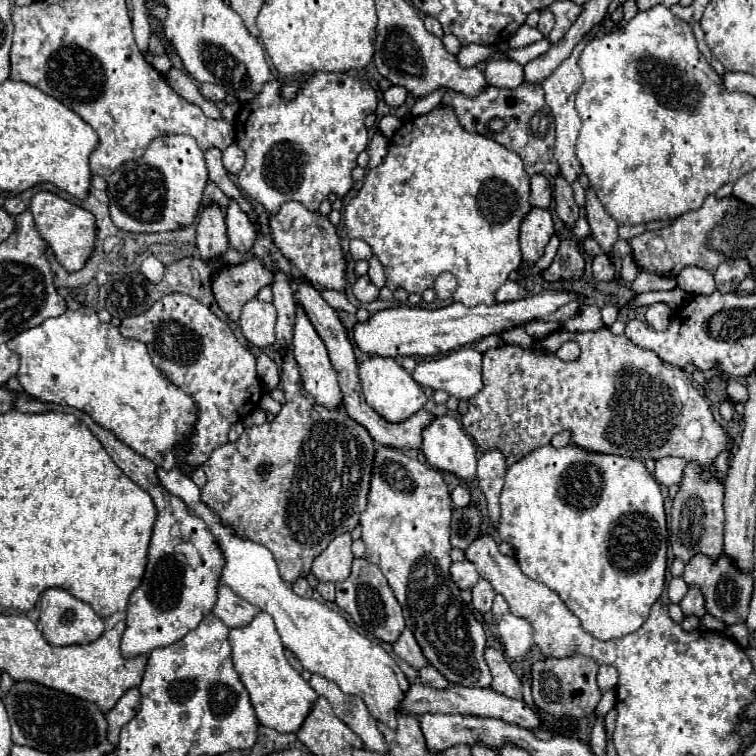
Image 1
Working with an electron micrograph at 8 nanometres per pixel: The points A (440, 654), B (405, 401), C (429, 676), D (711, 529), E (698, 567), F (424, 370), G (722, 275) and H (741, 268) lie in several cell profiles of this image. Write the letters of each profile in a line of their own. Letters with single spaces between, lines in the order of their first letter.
A
B
C
D
E
F
G H

